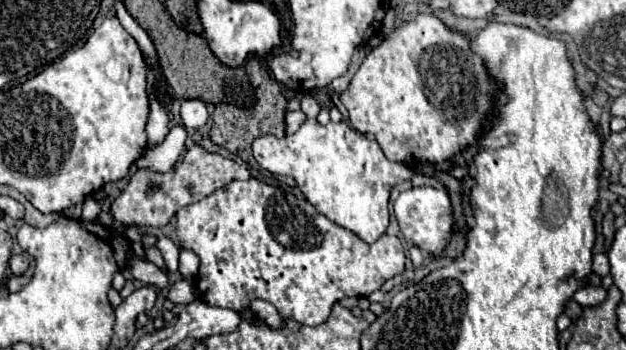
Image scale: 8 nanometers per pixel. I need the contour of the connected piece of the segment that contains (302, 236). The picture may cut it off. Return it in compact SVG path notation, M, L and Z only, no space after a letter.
M255 177L233 181L221 191L177 211L175 231L179 245L199 257L199 273L195 277L199 299L233 311L247 309L253 299L265 299L275 305L283 321L295 319L309 327L325 323L331 307L343 297L365 297L405 269L405 253L397 237L381 235L369 245L355 233L331 223L307 199L299 199Z

